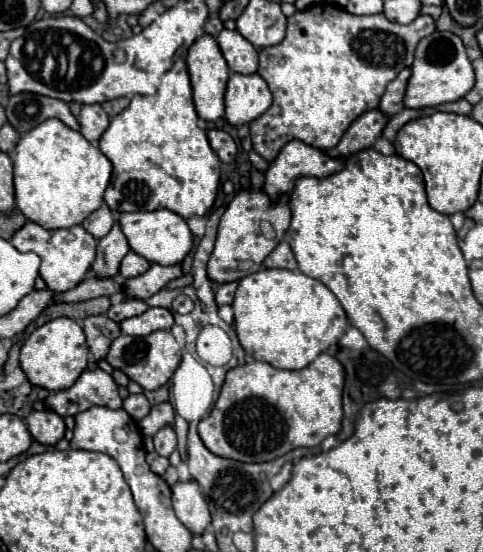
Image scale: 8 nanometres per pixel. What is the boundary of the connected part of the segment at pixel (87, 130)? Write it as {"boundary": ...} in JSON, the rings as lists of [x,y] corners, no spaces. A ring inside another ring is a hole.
{"boundary":[[[83,105],[81,107],[79,131],[87,141],[91,141],[91,143],[99,141],[99,137],[105,133],[107,127],[109,127],[109,117],[101,109],[101,105]]]}

